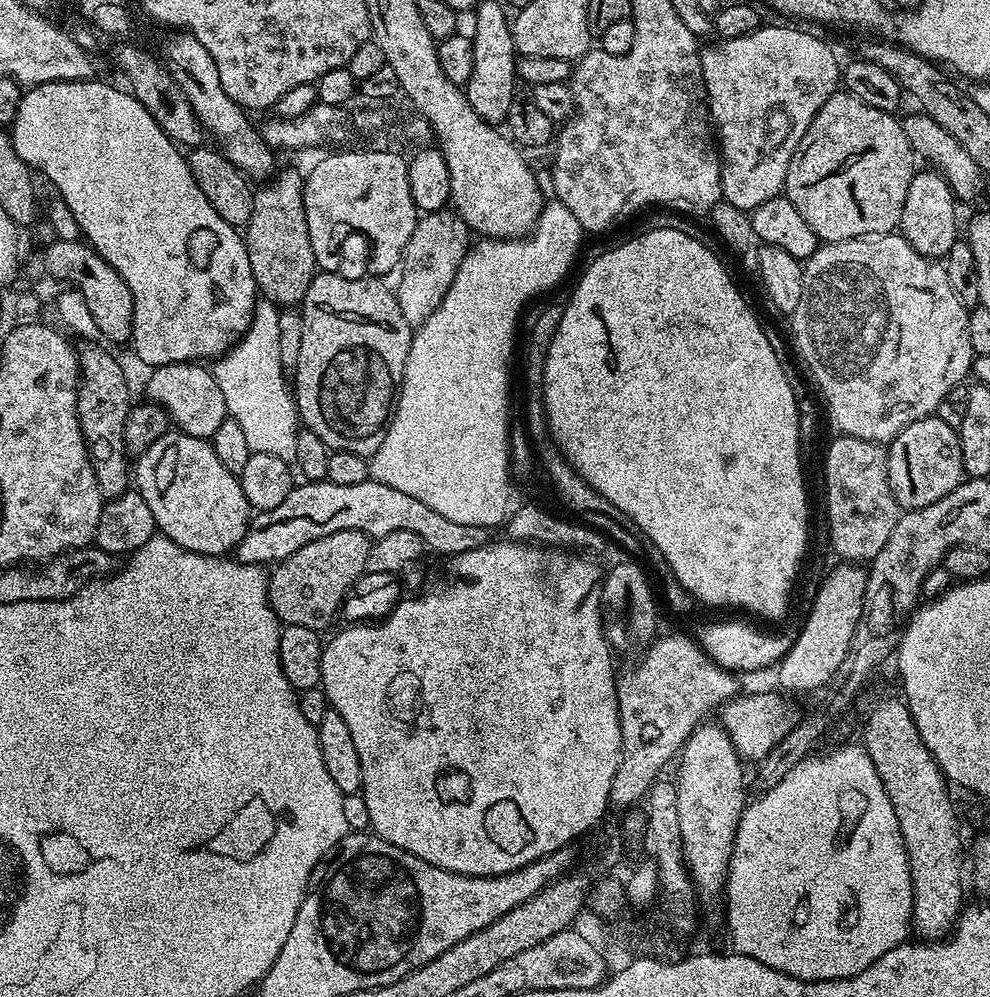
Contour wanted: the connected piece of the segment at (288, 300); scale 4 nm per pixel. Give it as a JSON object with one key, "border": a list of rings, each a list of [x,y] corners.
{"border":[[[283,168],[253,191],[252,213],[242,229],[242,235],[259,295],[277,306],[296,306],[303,301],[310,282],[318,275],[318,265],[314,258],[314,246],[310,246],[310,230],[306,226],[304,213],[305,177],[296,168]]]}

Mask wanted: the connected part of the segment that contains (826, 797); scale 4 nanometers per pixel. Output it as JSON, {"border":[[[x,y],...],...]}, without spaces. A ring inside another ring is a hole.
{"border":[[[856,743],[836,748],[825,756],[816,755],[809,754],[798,762],[776,786],[761,791],[756,796],[757,800],[745,807],[728,867],[728,885],[724,887],[726,924],[728,920],[728,936],[732,939],[733,953],[754,958],[762,962],[762,966],[770,966],[799,980],[841,980],[862,974],[862,970],[866,970],[870,962],[878,962],[886,950],[894,950],[894,946],[909,939],[912,923],[912,871],[892,800],[882,786],[878,770],[874,770],[874,762],[870,762],[870,754]]]}

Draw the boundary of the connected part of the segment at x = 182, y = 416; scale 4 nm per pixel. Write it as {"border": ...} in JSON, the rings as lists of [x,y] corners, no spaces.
{"border":[[[181,362],[167,364],[161,368],[151,369],[152,377],[148,380],[147,399],[160,404],[168,415],[169,421],[179,431],[188,436],[196,436],[199,440],[211,441],[214,430],[229,419],[226,410],[226,397],[218,387],[211,371],[200,362]]]}

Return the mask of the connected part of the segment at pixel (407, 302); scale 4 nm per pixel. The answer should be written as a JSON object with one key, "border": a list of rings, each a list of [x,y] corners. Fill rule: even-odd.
{"border":[[[455,211],[429,212],[417,219],[398,269],[400,281],[394,284],[396,301],[402,306],[408,324],[423,324],[426,317],[434,314],[442,298],[446,298],[446,290],[450,290],[450,282],[454,282],[454,274],[458,274],[458,266],[462,266],[462,258],[470,247],[468,236],[468,224]]]}

